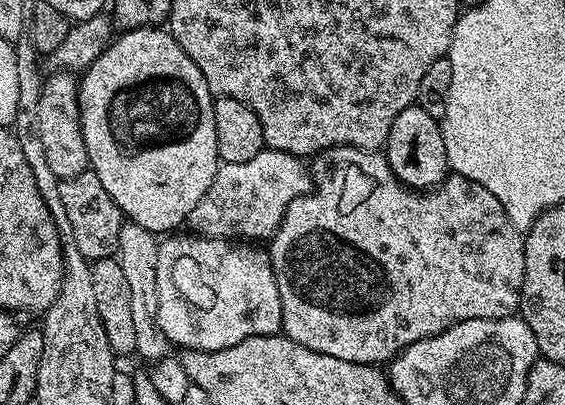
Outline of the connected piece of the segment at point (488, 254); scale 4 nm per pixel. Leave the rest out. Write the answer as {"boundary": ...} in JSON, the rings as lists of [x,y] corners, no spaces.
{"boundary":[[[337,145],[322,150],[309,162],[308,168],[312,174],[310,192],[290,204],[280,227],[268,241],[272,271],[276,275],[276,287],[280,291],[281,332],[285,337],[300,343],[300,347],[308,347],[308,351],[332,355],[332,359],[344,359],[361,365],[378,365],[393,361],[412,343],[436,335],[461,321],[512,317],[519,312],[526,243],[523,234],[508,219],[504,207],[500,207],[500,199],[496,199],[492,191],[480,187],[480,183],[472,183],[472,179],[457,175],[446,176],[442,184],[433,189],[410,189],[394,174],[381,152],[357,149],[351,145]]]}

